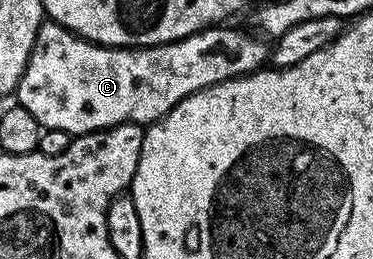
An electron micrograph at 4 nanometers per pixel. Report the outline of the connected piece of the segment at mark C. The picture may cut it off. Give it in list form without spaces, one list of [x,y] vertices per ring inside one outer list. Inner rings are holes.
[[[43,22],[42,28],[36,33],[34,48],[22,80],[18,82],[17,102],[28,109],[32,117],[36,117],[43,129],[60,129],[67,131],[71,137],[86,135],[90,131],[103,131],[105,127],[115,127],[121,123],[152,124],[165,117],[176,104],[192,93],[241,75],[250,75],[267,62],[267,44],[257,34],[226,26],[230,25],[207,27],[204,31],[189,35],[187,39],[162,43],[159,47],[102,47],[73,35],[59,23]]]

